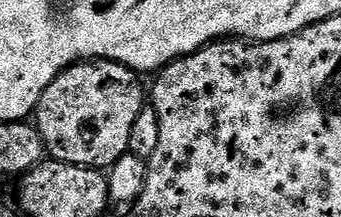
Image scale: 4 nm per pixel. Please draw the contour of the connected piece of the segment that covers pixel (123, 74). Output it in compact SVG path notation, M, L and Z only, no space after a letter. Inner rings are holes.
M84 60L72 64L41 94L33 113L33 123L43 139L44 149L50 159L86 168L109 170L129 150L129 137L133 135L133 122L145 107L145 84L140 77L125 65L115 60Z

